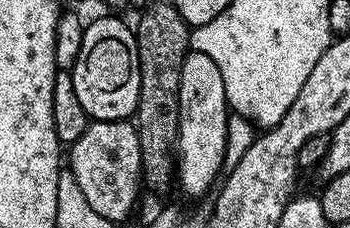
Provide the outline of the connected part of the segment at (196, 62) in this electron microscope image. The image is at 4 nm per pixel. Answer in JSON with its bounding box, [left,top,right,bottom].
[176,50,228,194]

